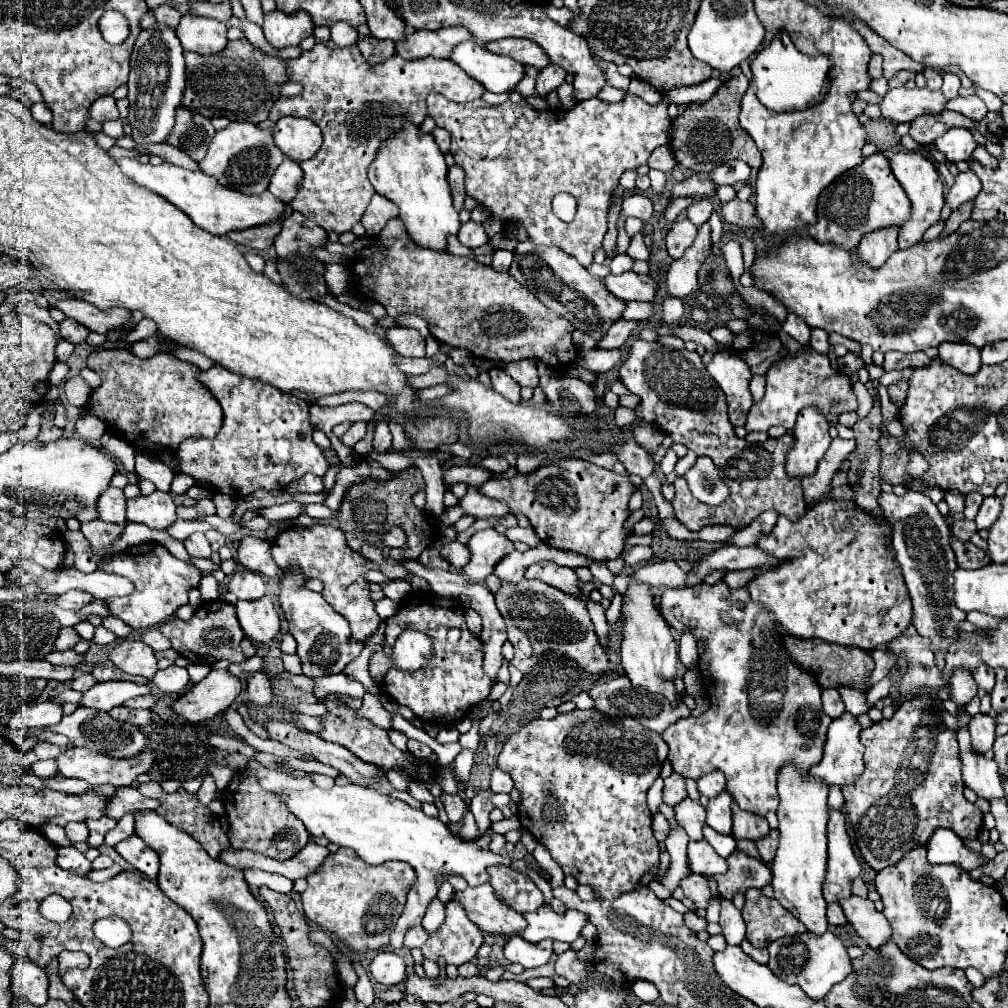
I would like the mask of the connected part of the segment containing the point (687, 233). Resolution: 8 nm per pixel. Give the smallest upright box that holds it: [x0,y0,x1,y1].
[666,215,697,259]

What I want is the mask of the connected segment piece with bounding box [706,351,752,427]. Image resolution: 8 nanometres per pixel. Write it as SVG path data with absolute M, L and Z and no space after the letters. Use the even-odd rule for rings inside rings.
M720 351L706 365L706 369L726 395L728 415L730 415L732 425L742 427L746 423L746 415L752 407L752 395L748 389L752 373L750 373L748 365L744 361L740 361L740 357L736 357L736 353Z

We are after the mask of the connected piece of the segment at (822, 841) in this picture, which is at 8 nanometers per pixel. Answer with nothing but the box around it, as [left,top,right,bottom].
[770,765,828,935]

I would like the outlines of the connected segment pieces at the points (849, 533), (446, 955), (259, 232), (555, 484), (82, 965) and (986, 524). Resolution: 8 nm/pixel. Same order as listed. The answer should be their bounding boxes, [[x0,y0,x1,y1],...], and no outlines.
[[748,501,912,651],[422,903,484,965],[228,221,282,249],[478,457,636,561],[58,951,88,973],[976,497,1000,529]]

